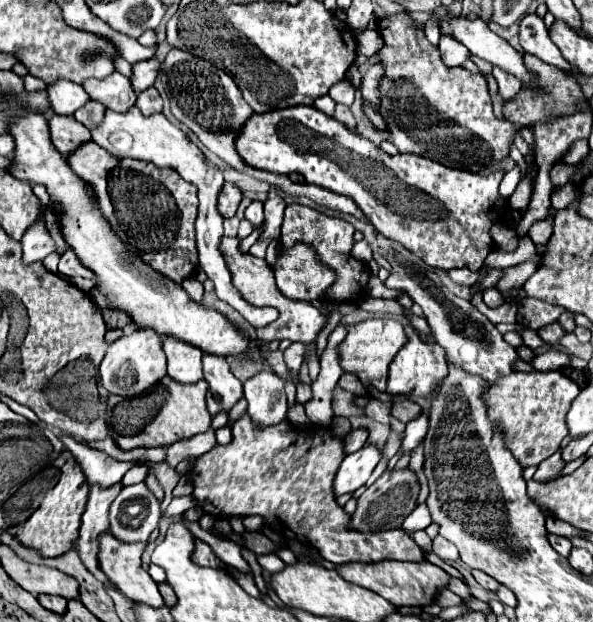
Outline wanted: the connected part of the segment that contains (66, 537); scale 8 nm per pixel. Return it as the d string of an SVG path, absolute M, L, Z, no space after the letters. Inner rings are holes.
M63 449L61 455L53 461L57 469L61 469L59 483L45 493L39 509L17 527L17 541L29 549L35 549L43 557L59 557L67 553L71 547L75 547L75 539L79 539L79 523L83 515L83 507L87 505L89 495L89 483L85 479L83 469L77 465L75 457L69 449Z

